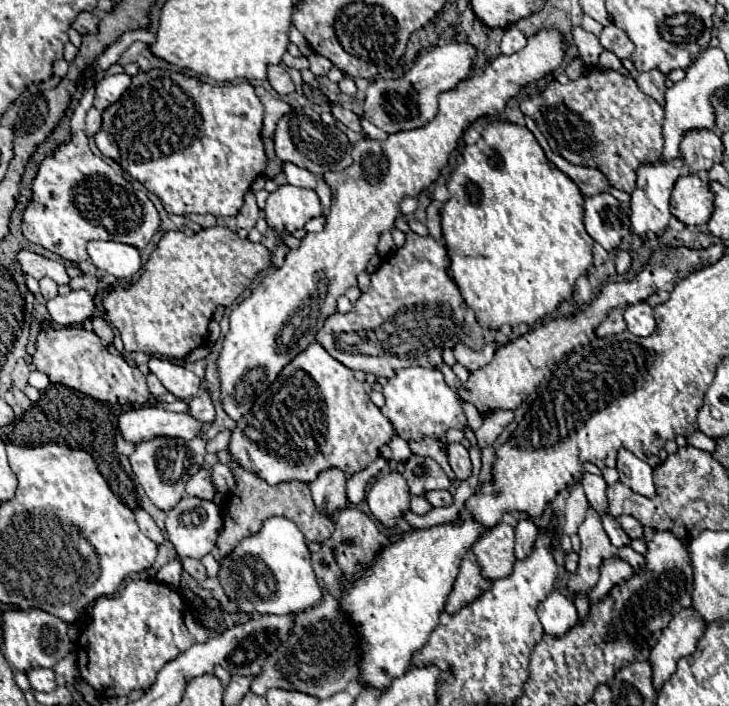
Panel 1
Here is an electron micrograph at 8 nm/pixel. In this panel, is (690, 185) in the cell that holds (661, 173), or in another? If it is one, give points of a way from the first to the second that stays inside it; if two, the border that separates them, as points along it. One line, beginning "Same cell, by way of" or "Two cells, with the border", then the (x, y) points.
Two cells, with the border (673, 216), (671, 211), (671, 195), (674, 184), (676, 183), (676, 180), (678, 180), (678, 178), (690, 174)

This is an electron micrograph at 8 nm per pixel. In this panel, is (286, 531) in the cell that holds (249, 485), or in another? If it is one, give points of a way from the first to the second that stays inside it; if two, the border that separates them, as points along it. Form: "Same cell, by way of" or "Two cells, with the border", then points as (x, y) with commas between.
Two cells, with the border (243, 540), (250, 536), (255, 536), (262, 529), (263, 523), (267, 519), (279, 516), (294, 522), (306, 537), (307, 543)

